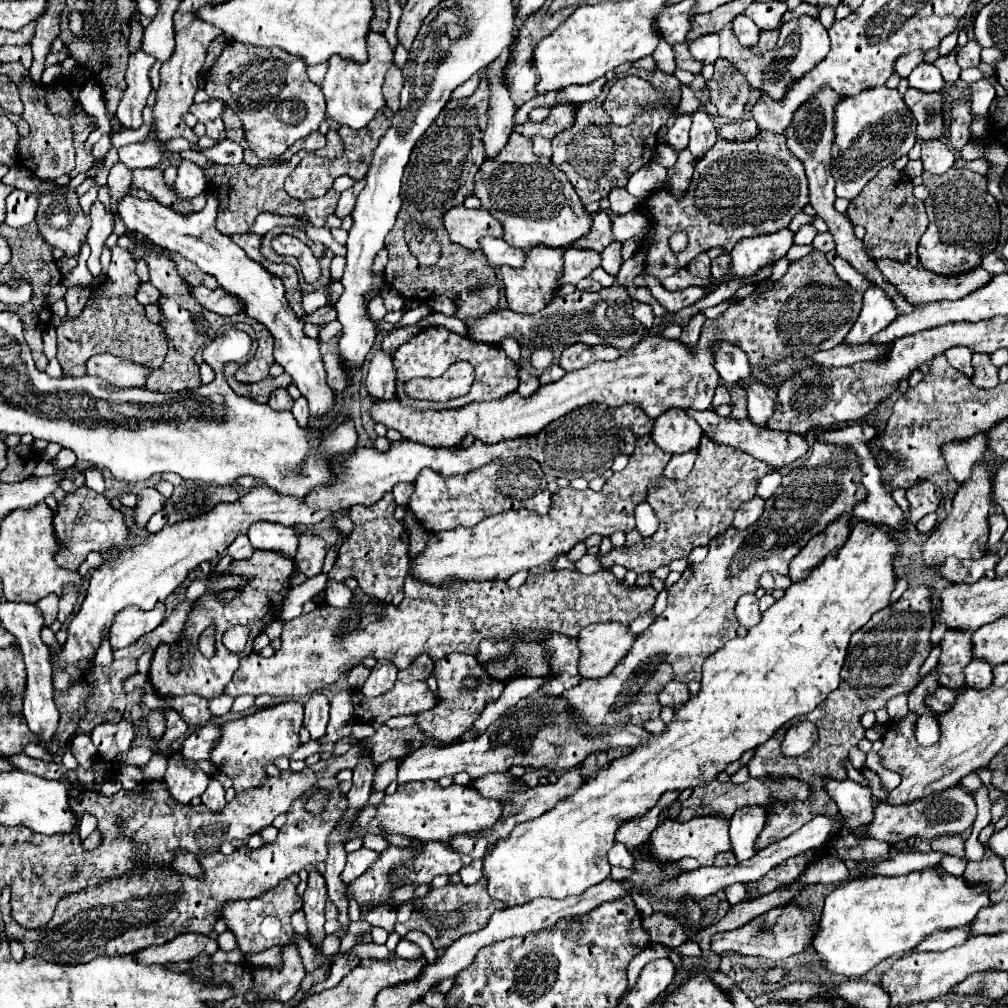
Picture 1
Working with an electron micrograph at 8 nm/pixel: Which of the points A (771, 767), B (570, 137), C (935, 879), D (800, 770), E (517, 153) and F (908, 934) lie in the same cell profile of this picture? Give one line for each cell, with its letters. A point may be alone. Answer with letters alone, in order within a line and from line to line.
A D
B
C F
E

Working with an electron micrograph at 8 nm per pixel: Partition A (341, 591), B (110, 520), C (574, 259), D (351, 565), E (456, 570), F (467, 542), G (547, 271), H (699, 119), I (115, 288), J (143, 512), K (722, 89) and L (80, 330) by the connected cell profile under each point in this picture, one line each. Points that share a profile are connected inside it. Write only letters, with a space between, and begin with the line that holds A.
A
B
C
D
E F
G
H
I L
J
K

